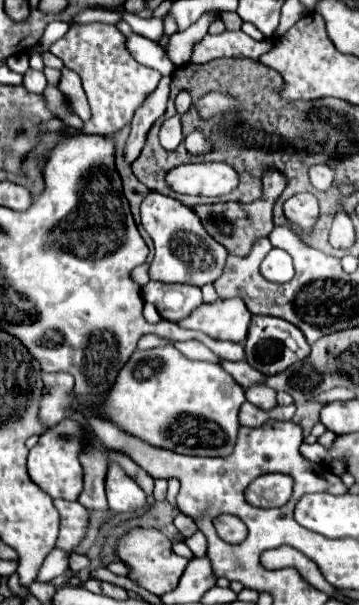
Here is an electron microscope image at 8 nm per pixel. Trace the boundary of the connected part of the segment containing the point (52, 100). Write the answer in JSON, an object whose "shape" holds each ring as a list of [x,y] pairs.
{"shape":[[[44,68],[44,76],[48,78],[48,86],[46,86],[46,90],[44,90],[44,98],[46,98],[46,102],[48,102],[48,108],[50,108],[64,124],[68,124],[68,126],[72,126],[72,128],[81,129],[84,126],[84,122],[64,106],[64,96],[62,96],[62,92],[58,90],[60,70]]]}

